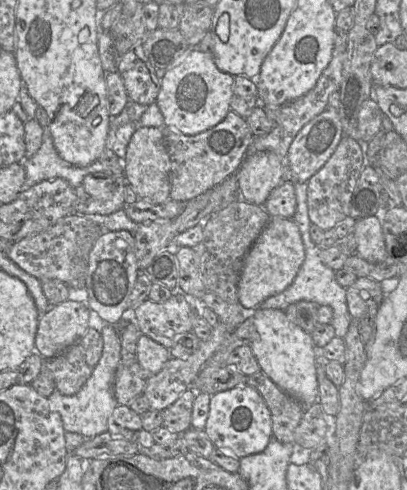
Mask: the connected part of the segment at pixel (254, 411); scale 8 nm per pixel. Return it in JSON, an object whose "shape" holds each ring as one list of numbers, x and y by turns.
{"shape":[[237,386,211,396,209,416,204,431,222,451,238,459,261,453,273,437,271,413,261,394,251,386]]}

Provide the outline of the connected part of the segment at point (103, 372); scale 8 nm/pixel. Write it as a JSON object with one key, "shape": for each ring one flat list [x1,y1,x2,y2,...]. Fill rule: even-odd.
{"shape":[[107,325,100,334,103,339,101,358,79,392,66,396,55,390,47,397,50,408,60,414,64,430,78,433,86,439,108,432,108,419,118,406,114,396,114,379,121,361,121,326]]}

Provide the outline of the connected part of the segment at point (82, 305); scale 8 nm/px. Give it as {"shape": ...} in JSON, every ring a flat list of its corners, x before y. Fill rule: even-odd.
{"shape":[[82,299,53,305,42,314,35,337,35,352,51,358,78,341,88,330,90,308]]}

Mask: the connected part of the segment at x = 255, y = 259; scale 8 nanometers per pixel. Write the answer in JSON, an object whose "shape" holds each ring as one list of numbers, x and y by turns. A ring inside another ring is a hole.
{"shape":[[271,218,246,254,238,282,238,300,246,311,254,311,267,298,284,291,294,281,305,259,300,230,293,219]]}

